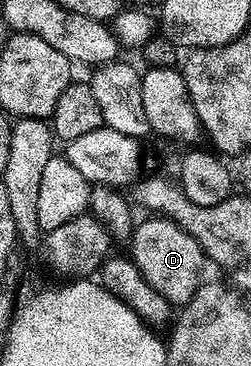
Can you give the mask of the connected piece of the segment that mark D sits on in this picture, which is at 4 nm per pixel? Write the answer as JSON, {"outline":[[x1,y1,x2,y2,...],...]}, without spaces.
{"outline":[[161,215,147,216,147,221,139,220,134,227,134,234,128,242,128,256,136,263,140,275,168,299,171,307,187,305,197,291,202,277,202,261,204,254,200,243,188,235,176,222]]}

